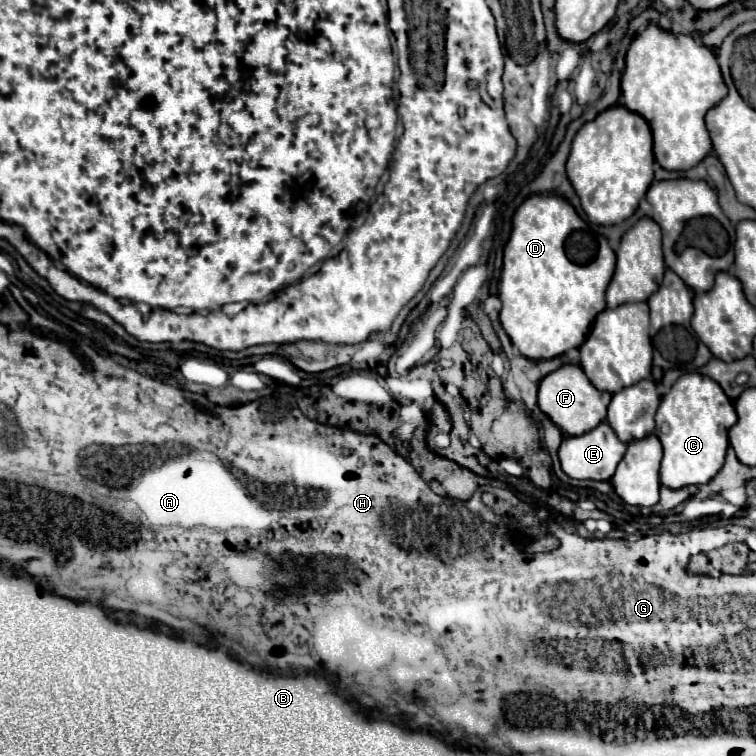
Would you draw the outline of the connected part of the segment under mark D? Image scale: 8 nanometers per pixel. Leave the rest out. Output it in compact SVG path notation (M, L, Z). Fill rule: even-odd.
M530 196L522 202L522 206L516 210L514 214L514 220L512 220L514 228L512 228L512 236L504 248L504 266L502 266L502 278L500 278L500 300L502 300L502 310L500 310L500 324L502 328L506 330L506 334L510 336L512 344L530 360L550 360L550 358L556 358L572 348L580 348L584 338L588 336L590 332L590 326L596 318L596 314L600 314L604 308L606 308L606 298L604 298L604 292L608 288L608 282L612 280L612 274L615 271L616 254L608 240L596 232L592 232L592 228L576 214L576 210L572 208L570 202L566 202L564 198L560 196Z

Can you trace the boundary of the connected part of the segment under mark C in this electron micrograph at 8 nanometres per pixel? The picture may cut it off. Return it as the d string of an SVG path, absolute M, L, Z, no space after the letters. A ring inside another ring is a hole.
M684 374L662 398L656 412L656 436L664 446L660 482L678 490L690 484L710 482L724 466L728 450L728 430L736 424L734 404L720 384L702 374Z

